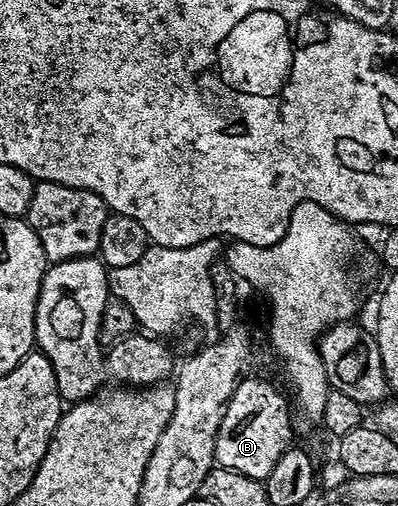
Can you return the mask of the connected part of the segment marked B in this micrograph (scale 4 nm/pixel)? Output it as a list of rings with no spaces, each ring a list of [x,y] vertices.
[[[246,376],[244,379],[237,382],[235,391],[231,395],[229,400],[229,406],[225,408],[225,414],[223,415],[223,423],[219,423],[219,435],[215,439],[215,461],[220,468],[230,469],[231,471],[239,471],[243,475],[247,475],[251,479],[256,481],[264,481],[267,475],[271,475],[271,467],[275,467],[275,463],[279,463],[279,455],[283,455],[291,446],[294,444],[293,441],[293,423],[289,419],[289,409],[291,413],[290,402],[281,395],[280,391],[269,382],[264,381],[261,377],[249,377]]]

